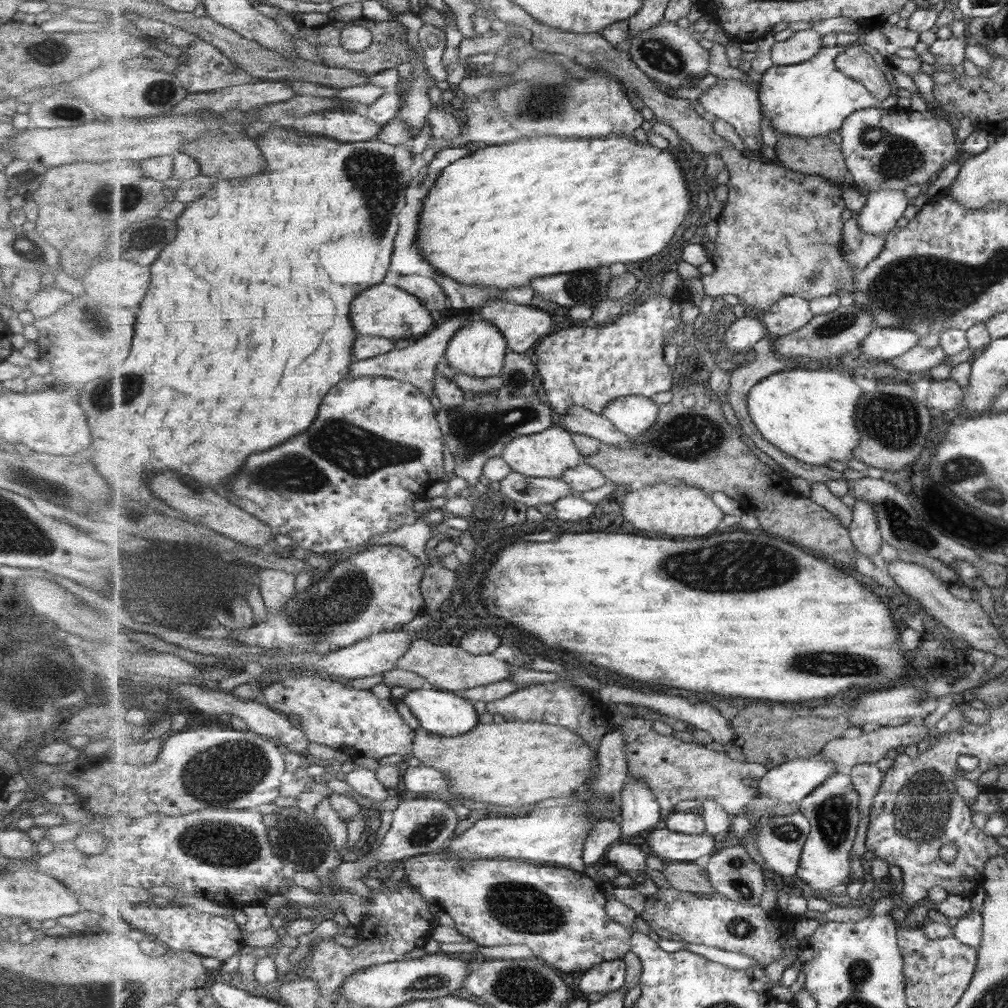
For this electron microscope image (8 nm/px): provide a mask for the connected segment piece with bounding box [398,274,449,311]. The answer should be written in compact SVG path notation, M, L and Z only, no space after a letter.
M415 274L413 276L402 276L398 286L409 294L415 294L429 310L449 308L449 300L444 288L433 278Z

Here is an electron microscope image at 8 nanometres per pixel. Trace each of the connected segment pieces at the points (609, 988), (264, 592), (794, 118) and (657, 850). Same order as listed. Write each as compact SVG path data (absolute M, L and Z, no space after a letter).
M623 960L605 962L582 973L578 987L586 995L608 994L621 989L626 983L626 976L627 965Z
M267 568L259 571L260 591L267 610L281 612L294 597L295 575Z
M824 46L816 58L791 66L775 65L759 79L764 116L780 134L803 138L825 137L840 130L848 116L859 110L884 107L897 109L897 94L880 101L864 84L837 69L837 56L844 46Z
M667 827L655 829L646 843L653 855L663 861L693 863L715 850L715 838L711 834L683 834Z

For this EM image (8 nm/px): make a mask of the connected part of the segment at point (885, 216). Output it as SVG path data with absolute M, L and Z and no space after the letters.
M881 190L869 193L867 205L858 214L858 223L867 234L886 234L896 228L899 220L903 218L905 210L913 204L913 199L907 198L903 190Z

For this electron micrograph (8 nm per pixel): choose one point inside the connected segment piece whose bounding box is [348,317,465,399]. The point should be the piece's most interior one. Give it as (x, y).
(417, 364)

